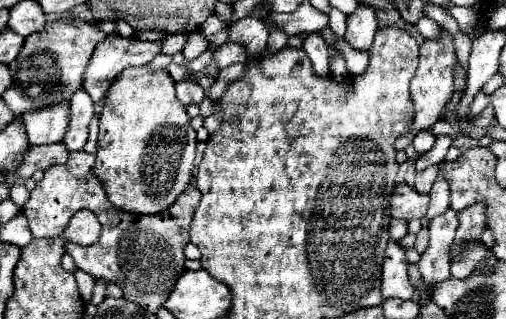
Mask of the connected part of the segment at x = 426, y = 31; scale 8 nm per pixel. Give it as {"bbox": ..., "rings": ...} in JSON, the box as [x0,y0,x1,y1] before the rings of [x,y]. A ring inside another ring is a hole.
{"bbox":[415,18,439,38],"rings":[[[421,18],[415,26],[417,26],[417,30],[421,32],[423,38],[435,38],[439,34],[439,26],[429,18]]]}

